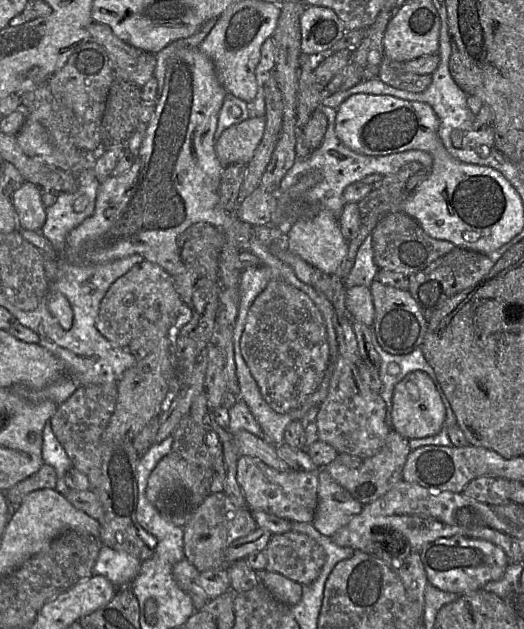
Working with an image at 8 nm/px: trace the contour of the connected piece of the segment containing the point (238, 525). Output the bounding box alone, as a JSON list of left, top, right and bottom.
[183,491,257,573]

